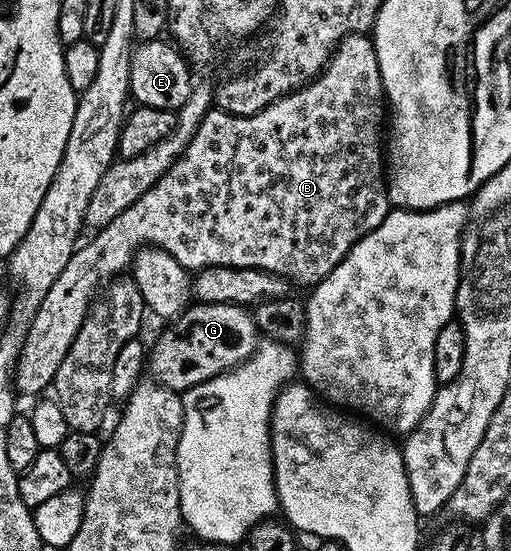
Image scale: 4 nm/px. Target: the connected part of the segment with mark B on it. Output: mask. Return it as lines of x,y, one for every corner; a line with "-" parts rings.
363,33
342,40
314,89
316,110
325,109
326,99
346,95
347,105
358,115
294,115
293,94
283,95
254,115
230,115
221,109
203,114
192,141
166,175
144,197
124,209
120,217
101,228
91,243
83,242
44,294
18,357
19,396
41,396
41,391
53,384
60,361
68,357
68,349
72,349
80,325
84,325
90,304
103,286
102,279
121,276
143,245
162,248
181,267
194,273
203,267
254,267
283,276
291,284
313,285
328,277
352,245
384,221
392,204
384,178
384,96
373,38

